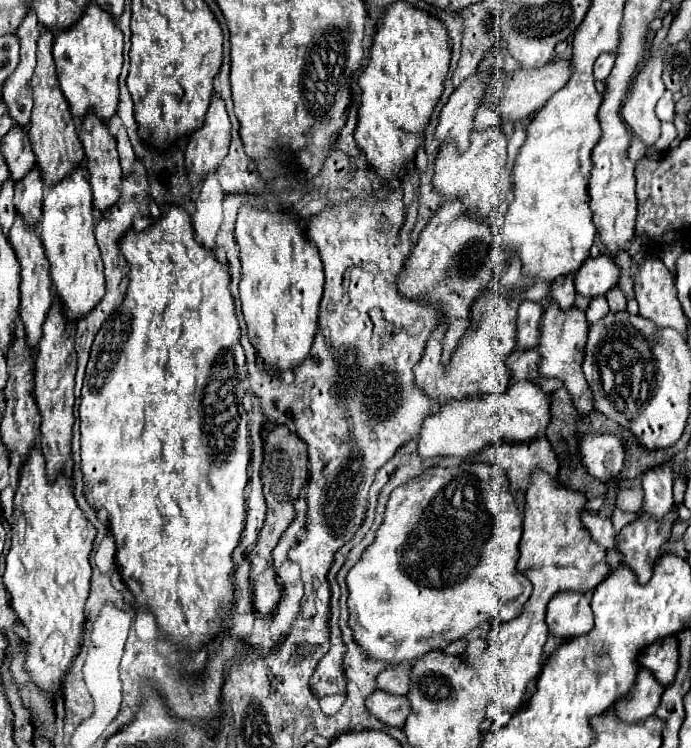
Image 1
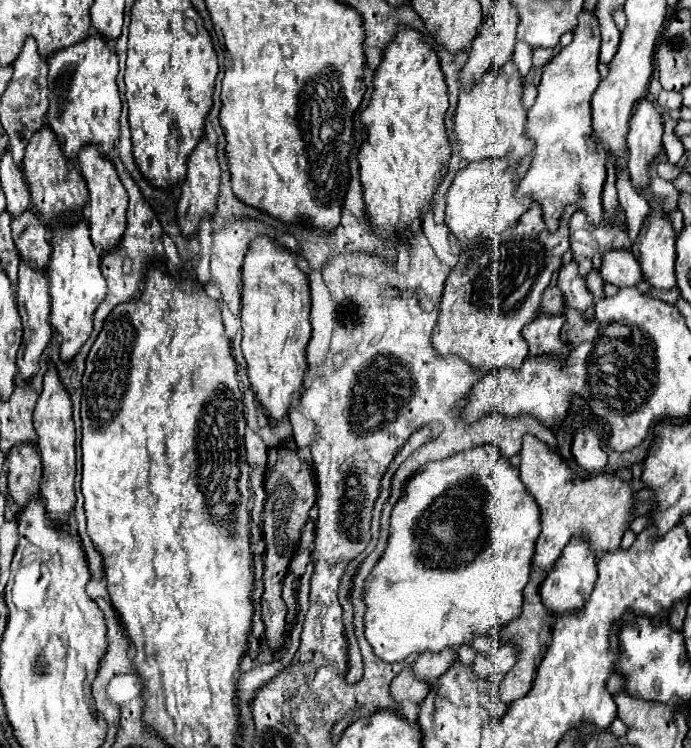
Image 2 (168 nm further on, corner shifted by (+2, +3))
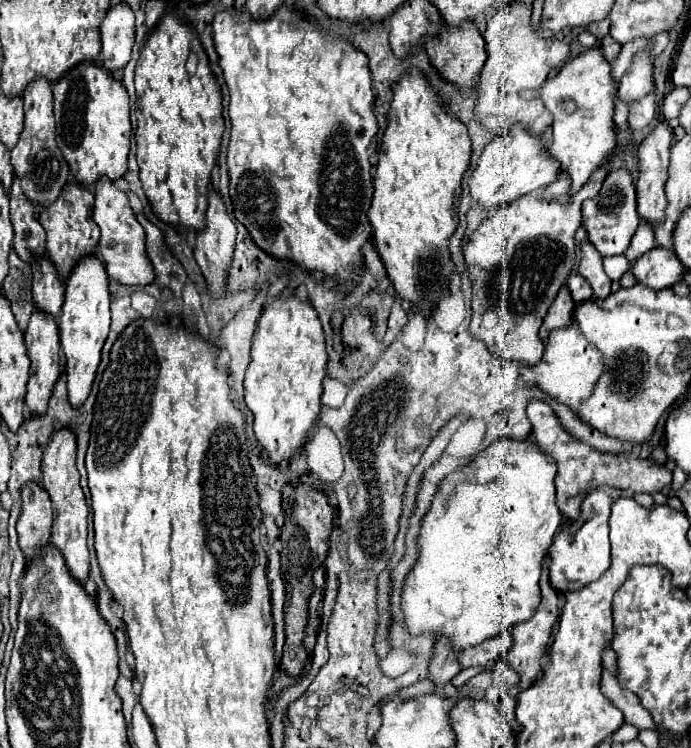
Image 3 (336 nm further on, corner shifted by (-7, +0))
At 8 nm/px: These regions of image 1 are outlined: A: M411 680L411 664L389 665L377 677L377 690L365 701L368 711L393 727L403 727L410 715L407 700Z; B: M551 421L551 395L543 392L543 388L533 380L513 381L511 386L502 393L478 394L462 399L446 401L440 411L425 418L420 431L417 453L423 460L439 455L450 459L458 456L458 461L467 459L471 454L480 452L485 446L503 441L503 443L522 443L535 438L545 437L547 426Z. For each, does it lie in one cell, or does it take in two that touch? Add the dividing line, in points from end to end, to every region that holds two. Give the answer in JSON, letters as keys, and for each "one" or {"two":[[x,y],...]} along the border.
{"A":{"two":[[377,689],[392,692],[406,695]]},"B":"one"}

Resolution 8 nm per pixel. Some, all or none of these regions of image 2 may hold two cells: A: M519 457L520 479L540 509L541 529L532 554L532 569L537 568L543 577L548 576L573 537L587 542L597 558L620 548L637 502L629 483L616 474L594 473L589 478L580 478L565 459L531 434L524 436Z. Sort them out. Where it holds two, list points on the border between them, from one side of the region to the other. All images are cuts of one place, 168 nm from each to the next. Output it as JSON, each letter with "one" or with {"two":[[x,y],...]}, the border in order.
{"A":"one"}

